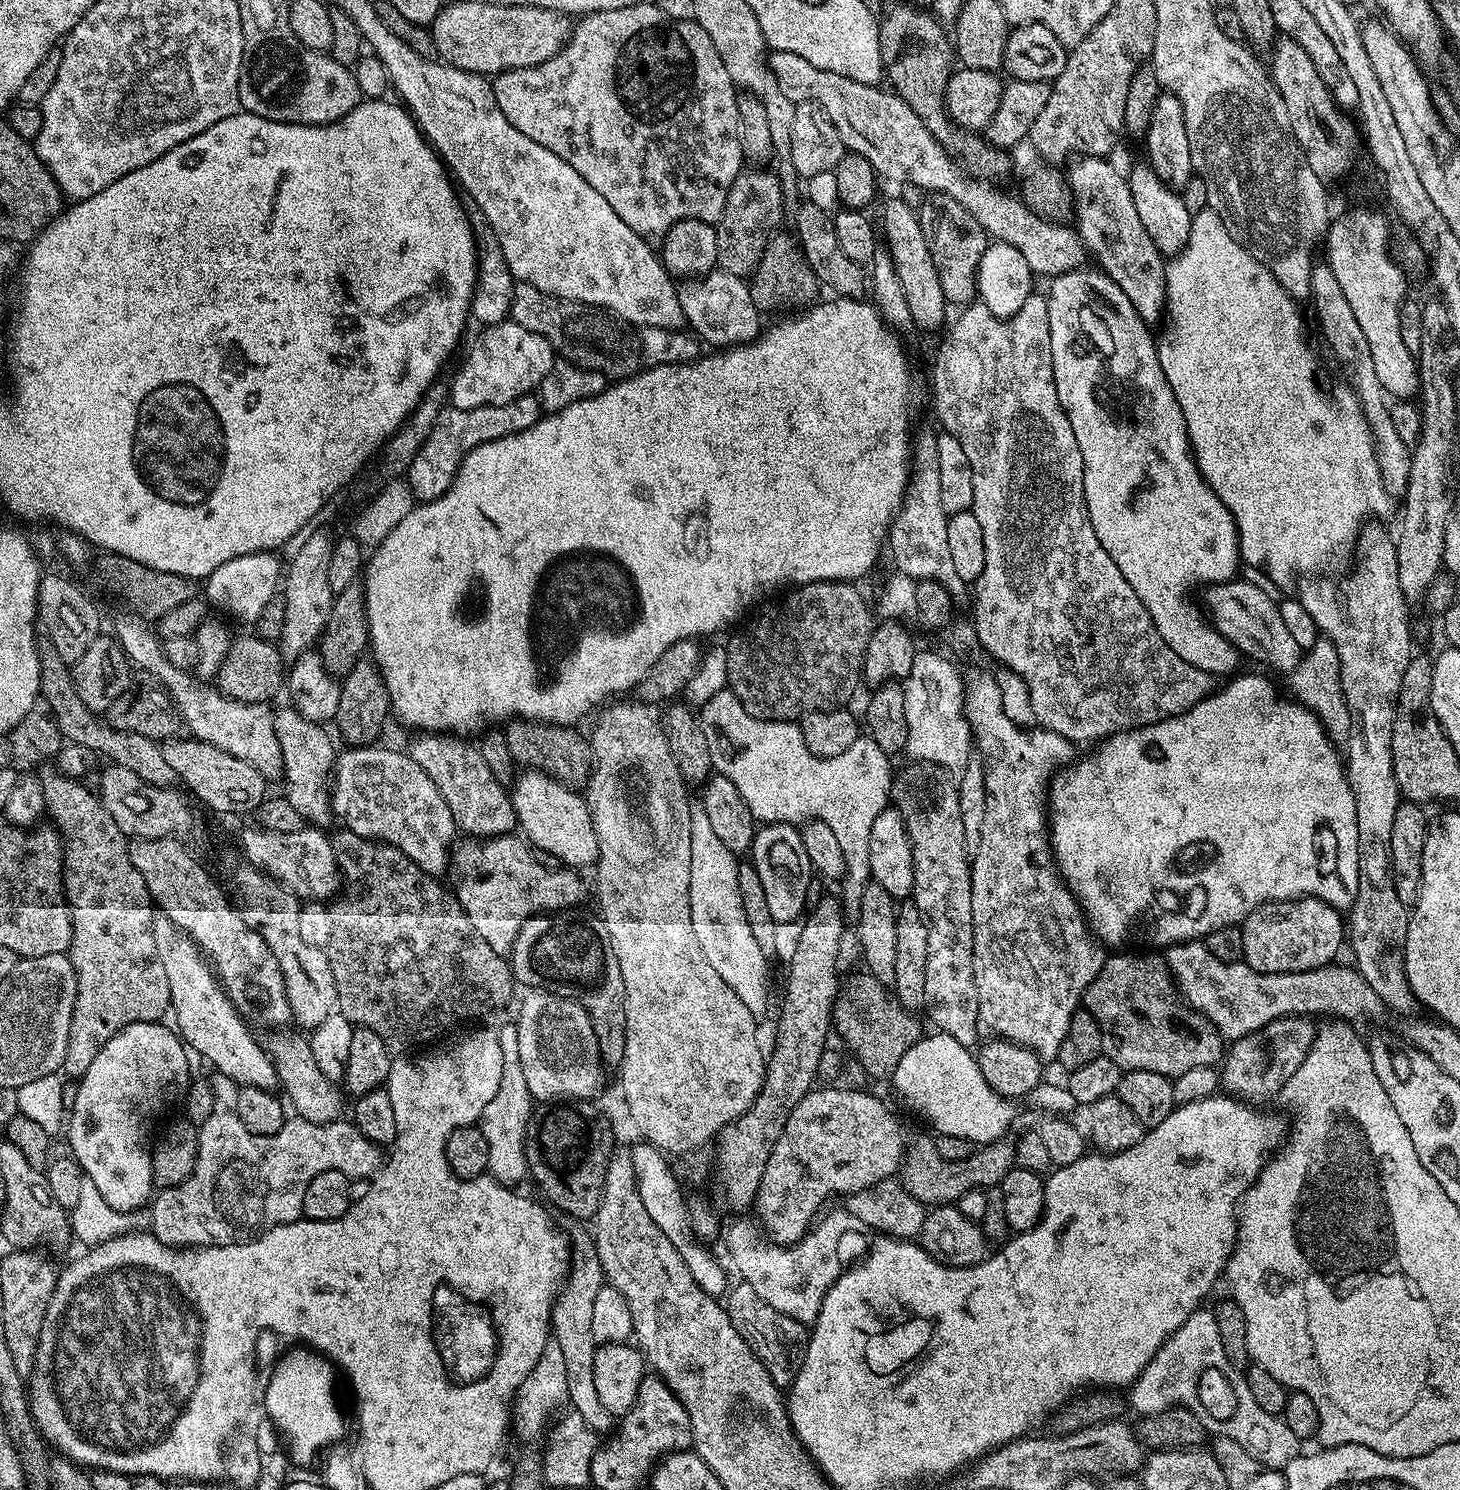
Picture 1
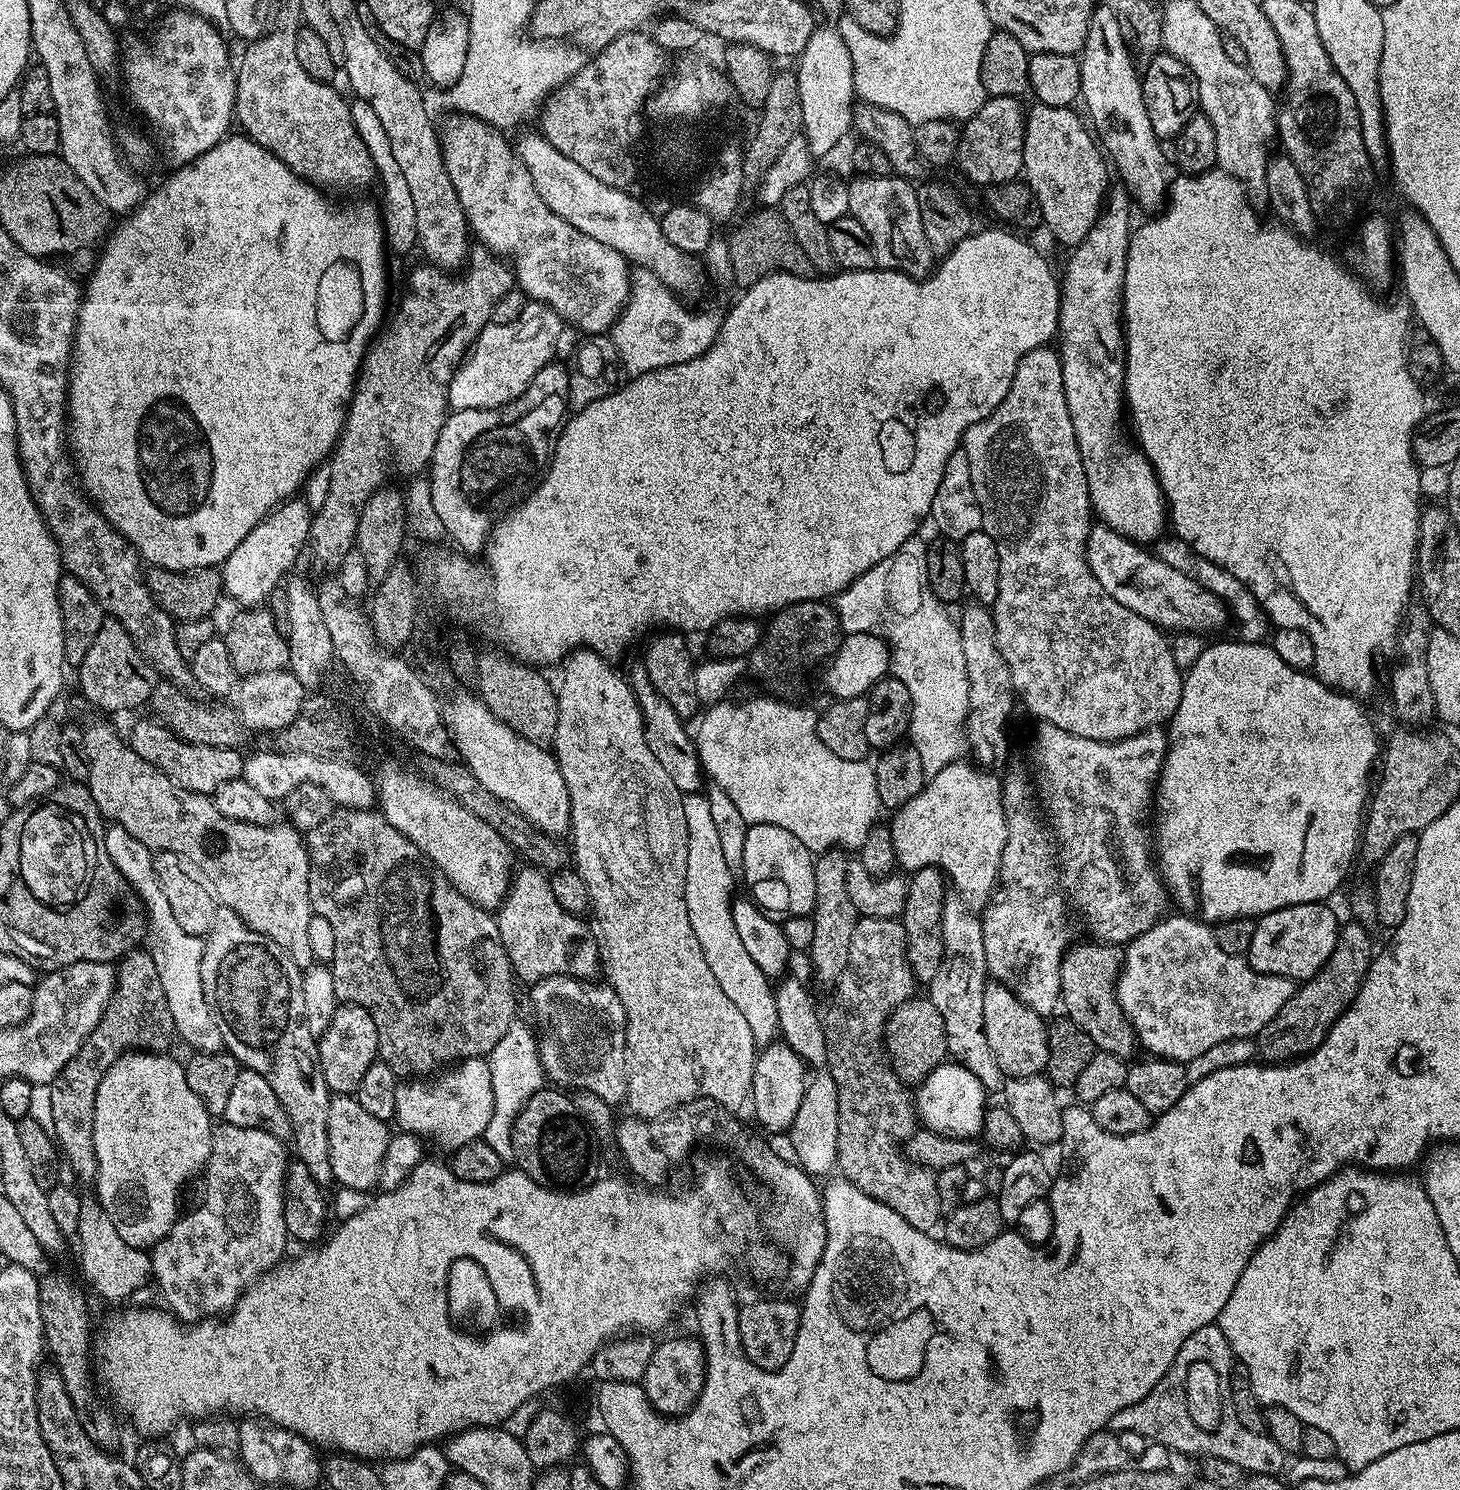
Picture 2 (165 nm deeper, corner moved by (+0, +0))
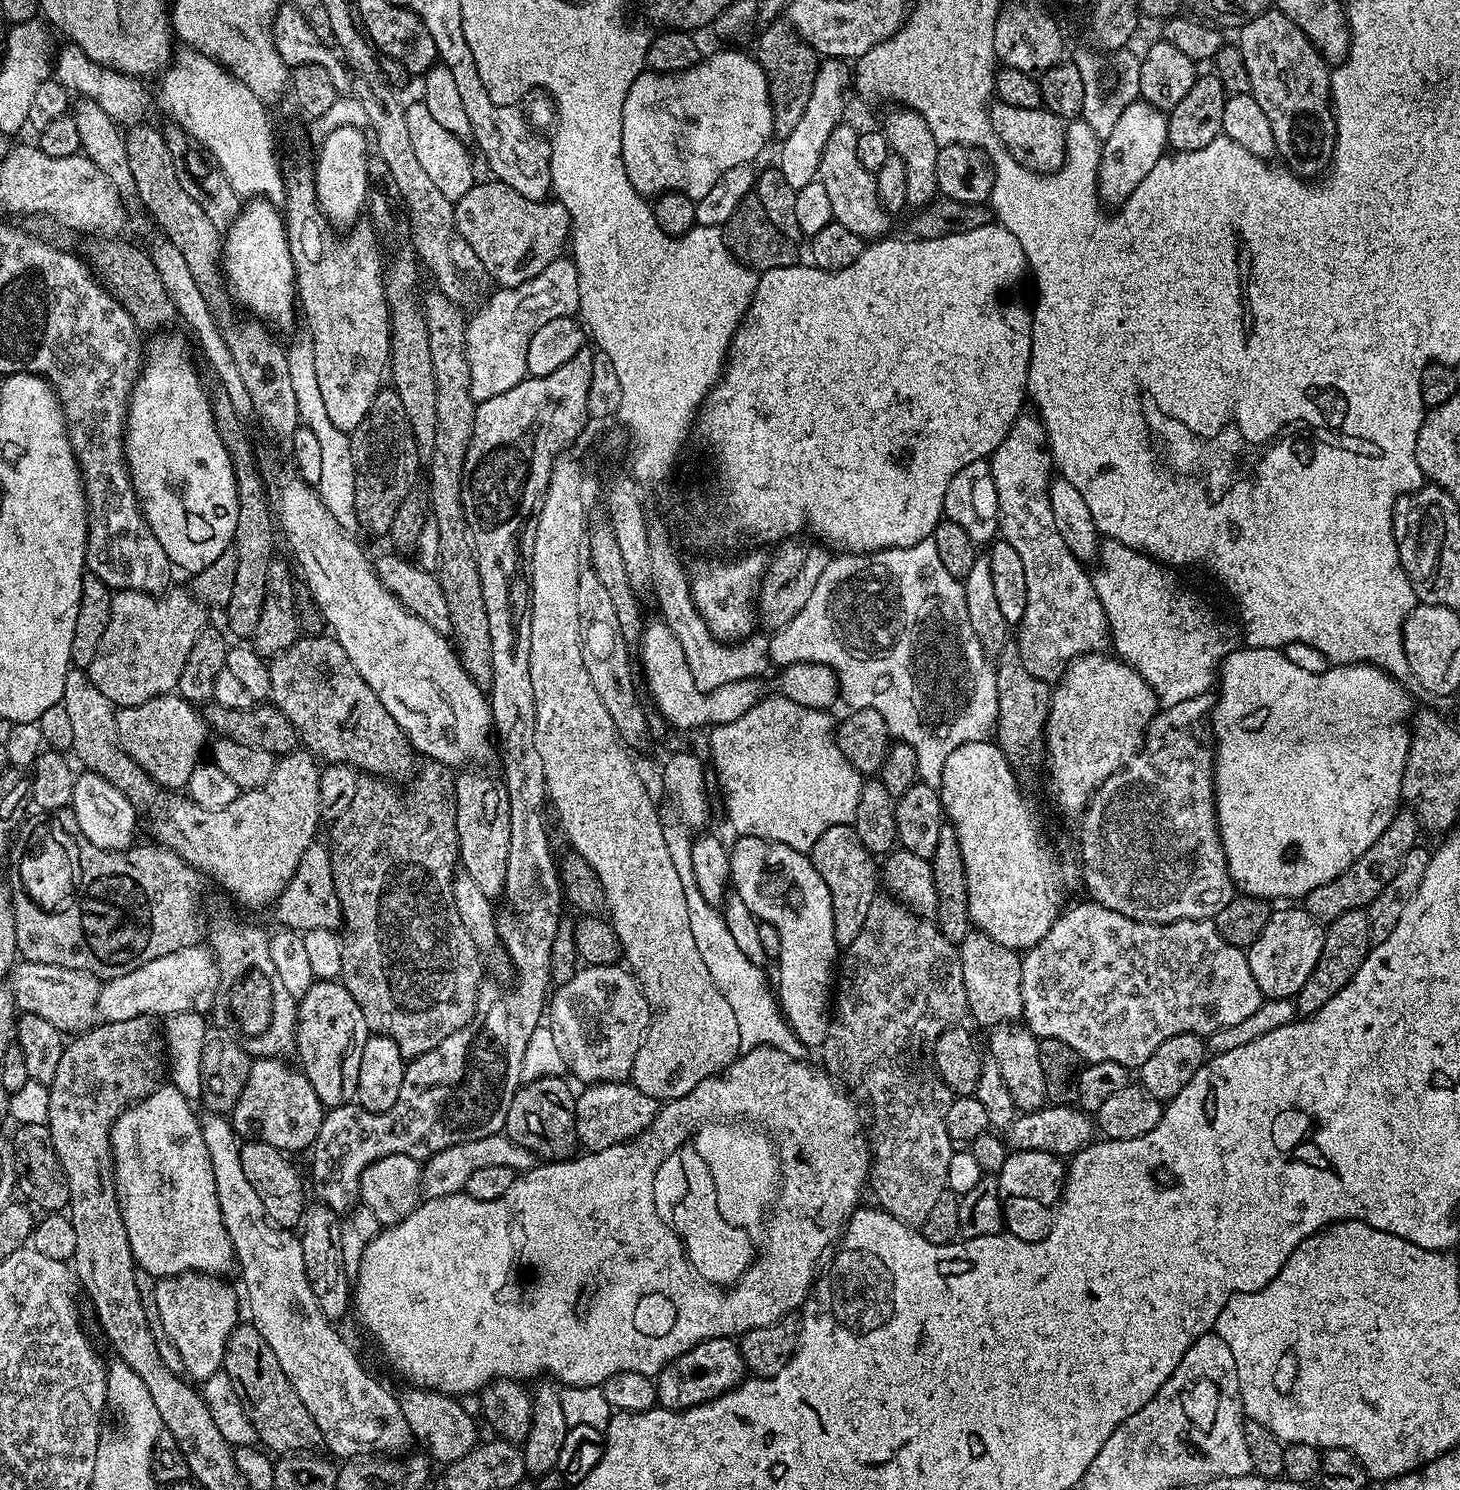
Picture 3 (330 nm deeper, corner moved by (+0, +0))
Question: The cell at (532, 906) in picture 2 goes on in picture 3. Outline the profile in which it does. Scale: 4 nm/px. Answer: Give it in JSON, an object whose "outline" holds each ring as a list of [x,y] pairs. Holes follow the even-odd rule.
{"outline":[[[464,770],[456,778],[459,863],[463,871],[474,878],[482,893],[496,898],[503,893],[504,872],[508,869],[510,802],[503,779],[499,775],[491,776],[488,772],[480,771],[484,770]]]}

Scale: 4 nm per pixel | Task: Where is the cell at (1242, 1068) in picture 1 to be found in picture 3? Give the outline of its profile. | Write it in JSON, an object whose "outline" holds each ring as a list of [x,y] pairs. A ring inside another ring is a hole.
{"outline":[[[1367,911],[1347,912],[1333,920],[1324,928],[1324,945],[1322,954],[1318,954],[1318,966],[1314,966],[1310,978],[1306,978],[1302,990],[1294,997],[1297,1009],[1301,1013],[1311,1014],[1317,1012],[1326,1002],[1330,1002],[1330,998],[1334,998],[1338,990],[1351,982],[1353,974],[1358,970],[1358,966],[1362,966],[1369,951]]]}

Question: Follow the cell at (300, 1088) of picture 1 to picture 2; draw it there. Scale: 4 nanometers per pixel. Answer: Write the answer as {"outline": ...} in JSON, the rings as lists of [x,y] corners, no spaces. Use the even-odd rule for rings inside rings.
{"outline":[[[333,1095],[330,1102],[330,1166],[333,1181],[352,1192],[368,1192],[379,1185],[390,1139],[389,1125],[362,1110],[355,1095]]]}

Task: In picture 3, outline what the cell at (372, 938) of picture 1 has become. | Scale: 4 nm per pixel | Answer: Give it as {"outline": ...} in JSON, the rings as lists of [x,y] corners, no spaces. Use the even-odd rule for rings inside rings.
{"outline":[[[439,762],[425,763],[425,768],[421,767],[419,771],[415,773],[412,785],[403,792],[400,786],[397,786],[393,781],[387,778],[381,778],[378,776],[370,776],[367,774],[361,775],[358,782],[358,794],[354,794],[354,802],[350,802],[348,807],[337,820],[331,821],[330,827],[332,827],[332,840],[330,839],[330,851],[332,854],[332,873],[334,874],[334,884],[336,886],[336,893],[338,894],[338,902],[340,903],[340,914],[342,917],[342,928],[344,941],[344,949],[342,950],[342,970],[340,971],[339,979],[342,981],[345,990],[350,993],[354,998],[354,1002],[358,1002],[358,1006],[362,1010],[362,1018],[366,1018],[366,1026],[369,1033],[377,1036],[385,1036],[386,1038],[394,1038],[394,1042],[398,1042],[398,1050],[402,1050],[402,1054],[406,1058],[415,1058],[426,1054],[430,1050],[434,1050],[434,1046],[438,1046],[438,1042],[442,1042],[446,1038],[450,1038],[450,1034],[454,1034],[458,1030],[462,1030],[462,1026],[466,1026],[472,1021],[472,1016],[478,1010],[478,1004],[476,999],[482,996],[482,988],[480,992],[480,979],[484,976],[484,968],[480,965],[482,960],[482,953],[476,948],[473,939],[467,932],[465,926],[462,924],[462,920],[459,917],[458,910],[455,908],[455,898],[452,896],[452,884],[453,877],[458,872],[458,861],[460,859],[460,847],[458,846],[458,814],[456,813],[456,778],[457,773],[453,771],[447,764]]]}

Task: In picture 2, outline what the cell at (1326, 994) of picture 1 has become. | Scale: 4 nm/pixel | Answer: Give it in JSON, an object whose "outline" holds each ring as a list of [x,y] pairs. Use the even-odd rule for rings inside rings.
{"outline":[[[1188,914],[1175,915],[1172,917],[1169,915],[1167,918],[1161,919],[1160,923],[1155,924],[1153,928],[1147,928],[1141,936],[1128,941],[1124,948],[1124,965],[1120,967],[1120,975],[1116,978],[1114,991],[1116,1000],[1124,1012],[1125,1020],[1131,1024],[1133,1032],[1136,1033],[1139,1047],[1141,1049],[1144,1047],[1148,1051],[1145,1053],[1165,1060],[1187,1062],[1198,1058],[1198,1054],[1202,1054],[1205,1050],[1210,1050],[1210,1046],[1216,1045],[1217,1042],[1226,1042],[1230,1038],[1254,1038],[1257,1036],[1266,1026],[1266,1022],[1270,1022],[1274,1018],[1274,1014],[1278,1014],[1278,1010],[1282,1010],[1282,1006],[1286,1006],[1286,1002],[1290,1002],[1290,998],[1296,993],[1297,985],[1281,976],[1271,976],[1270,974],[1262,974],[1258,970],[1254,970],[1249,966],[1245,957],[1231,956],[1224,953],[1214,938],[1212,928],[1205,924],[1203,920],[1193,918]]]}

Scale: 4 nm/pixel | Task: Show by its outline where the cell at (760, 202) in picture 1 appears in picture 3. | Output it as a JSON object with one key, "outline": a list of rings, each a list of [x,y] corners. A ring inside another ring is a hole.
{"outline":[[[772,22],[756,40],[754,55],[766,74],[766,86],[772,107],[772,134],[783,142],[805,113],[807,102],[814,88],[815,74],[819,70],[821,57],[809,44],[804,43],[791,27],[784,22]]]}

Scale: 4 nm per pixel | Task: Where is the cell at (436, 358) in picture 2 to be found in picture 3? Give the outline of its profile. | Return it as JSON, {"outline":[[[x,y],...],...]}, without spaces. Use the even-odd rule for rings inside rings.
{"outline":[[[488,178],[488,181],[478,182],[462,199],[455,201],[452,209],[454,214],[454,232],[469,244],[471,251],[480,257],[480,261],[490,269],[492,279],[497,285],[513,288],[522,282],[534,279],[550,266],[550,262],[561,259],[563,250],[570,240],[572,230],[572,215],[555,199],[531,200],[518,190],[506,186],[500,180]]]}

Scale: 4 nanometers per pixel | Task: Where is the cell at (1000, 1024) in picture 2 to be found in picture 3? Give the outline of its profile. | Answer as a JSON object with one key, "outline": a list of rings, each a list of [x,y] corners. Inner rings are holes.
{"outline":[[[970,930],[964,940],[959,941],[962,962],[962,982],[966,986],[966,1012],[973,1016],[984,1030],[991,1030],[998,1024],[1016,1022],[1023,1017],[1022,1010],[1022,956],[1017,949],[1001,946],[986,933]]]}

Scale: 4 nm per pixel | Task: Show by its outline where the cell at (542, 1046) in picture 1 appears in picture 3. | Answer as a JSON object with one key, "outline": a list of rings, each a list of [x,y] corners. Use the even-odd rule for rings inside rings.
{"outline":[[[619,963],[589,964],[577,967],[576,973],[555,990],[556,993],[551,993],[552,1005],[548,1008],[547,1023],[554,1034],[554,1046],[562,1050],[562,1058],[566,1062],[568,1072],[576,1075],[584,1086],[627,1081],[631,1077],[640,1043],[644,1041],[644,1035],[648,1033],[648,1026],[652,1023],[652,1010],[636,977]]]}

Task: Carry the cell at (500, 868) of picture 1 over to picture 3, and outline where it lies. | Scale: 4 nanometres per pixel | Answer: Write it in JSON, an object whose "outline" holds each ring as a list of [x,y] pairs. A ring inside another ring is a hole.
{"outline":[[[301,635],[285,652],[280,653],[271,661],[270,667],[272,694],[271,703],[280,709],[286,718],[296,727],[297,737],[302,741],[307,751],[334,764],[351,764],[361,773],[387,778],[400,782],[403,776],[411,777],[417,767],[417,753],[414,751],[408,736],[390,718],[390,710],[378,702],[378,694],[370,690],[370,686],[354,670],[354,662],[346,654],[346,650],[331,635],[308,636]]]}

